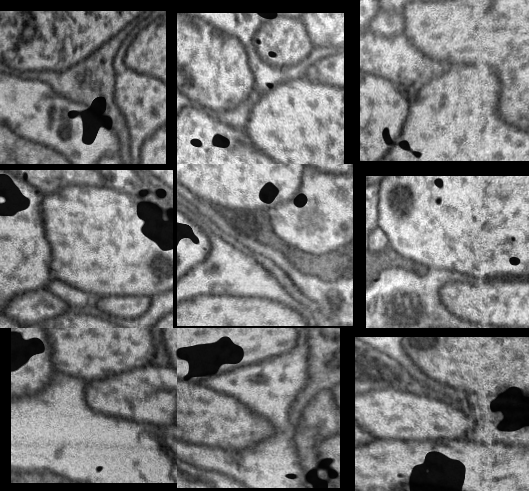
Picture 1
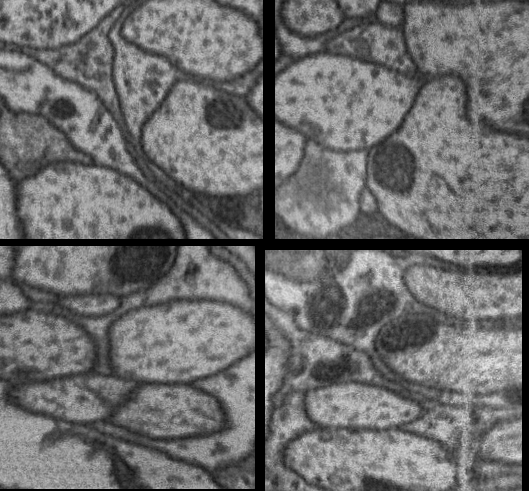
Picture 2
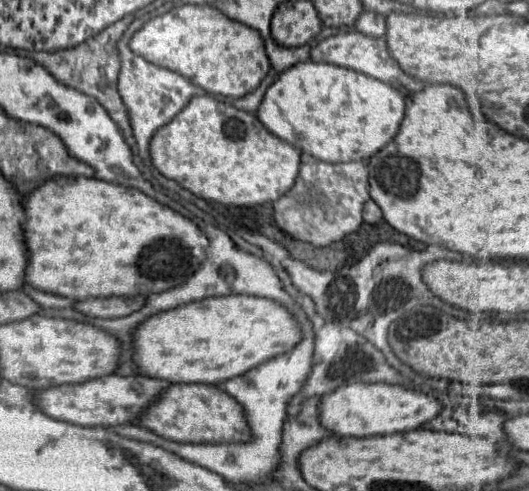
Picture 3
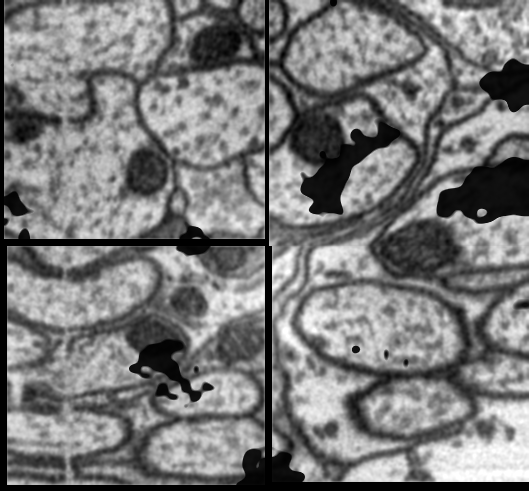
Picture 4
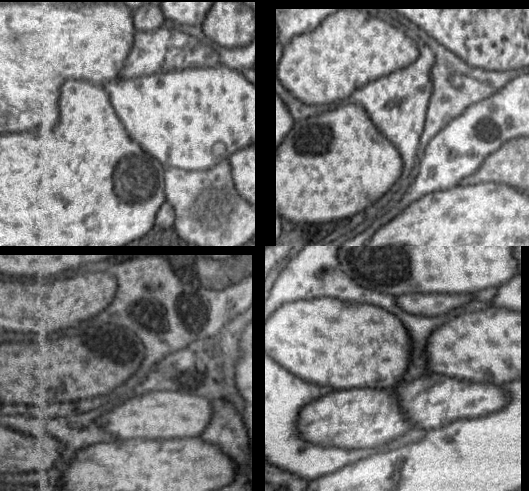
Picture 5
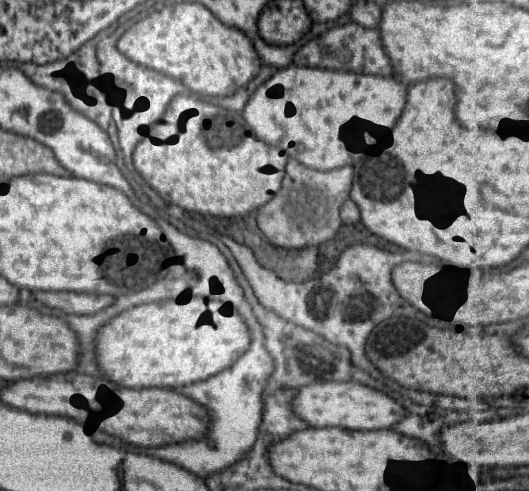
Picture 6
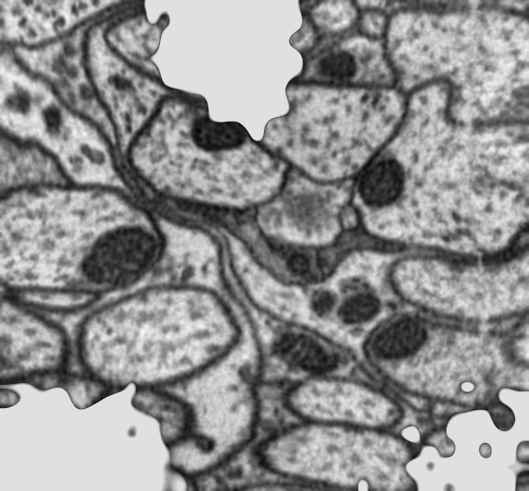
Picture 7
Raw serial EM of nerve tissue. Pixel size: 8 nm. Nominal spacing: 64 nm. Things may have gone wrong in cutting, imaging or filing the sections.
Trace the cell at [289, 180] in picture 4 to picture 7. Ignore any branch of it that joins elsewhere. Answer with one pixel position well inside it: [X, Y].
[198, 154]

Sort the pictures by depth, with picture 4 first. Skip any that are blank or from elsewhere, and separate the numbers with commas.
4, 7, 6, 5, 2, 3, 1

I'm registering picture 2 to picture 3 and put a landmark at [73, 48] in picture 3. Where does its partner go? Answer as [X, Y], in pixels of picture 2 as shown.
[78, 41]

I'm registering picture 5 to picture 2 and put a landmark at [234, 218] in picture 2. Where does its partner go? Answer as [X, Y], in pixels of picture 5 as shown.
[303, 241]

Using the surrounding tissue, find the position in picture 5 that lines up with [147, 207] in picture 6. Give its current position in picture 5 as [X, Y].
[392, 216]

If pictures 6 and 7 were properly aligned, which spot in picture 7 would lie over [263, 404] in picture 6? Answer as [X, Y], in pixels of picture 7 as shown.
[267, 401]

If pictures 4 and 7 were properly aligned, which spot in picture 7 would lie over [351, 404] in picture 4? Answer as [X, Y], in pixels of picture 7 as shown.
[174, 413]

